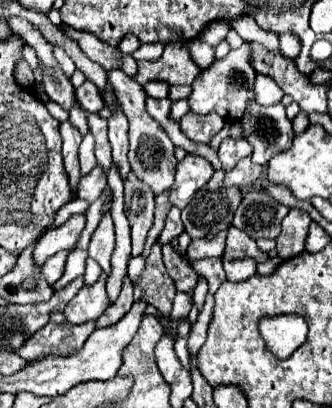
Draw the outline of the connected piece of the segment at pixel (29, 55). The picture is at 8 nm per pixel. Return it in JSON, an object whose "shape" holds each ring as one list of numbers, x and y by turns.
{"shape":[[23,44,23,48,21,48,21,56,23,56,24,60,27,61,33,70,36,83,41,83,41,68,39,68,39,59,37,58,35,51,27,44]]}

